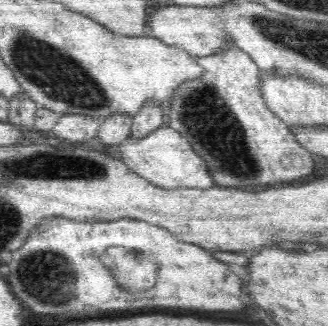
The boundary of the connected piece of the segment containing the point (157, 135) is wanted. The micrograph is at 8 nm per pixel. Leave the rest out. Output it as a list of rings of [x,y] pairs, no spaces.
[[[168,124],[158,127],[158,130],[150,132],[146,138],[135,140],[130,134],[128,138],[118,145],[121,162],[124,162],[130,170],[140,177],[150,181],[152,185],[163,189],[200,188],[206,190],[210,184],[214,184],[214,178],[202,158],[192,150],[188,140],[180,136]]]

